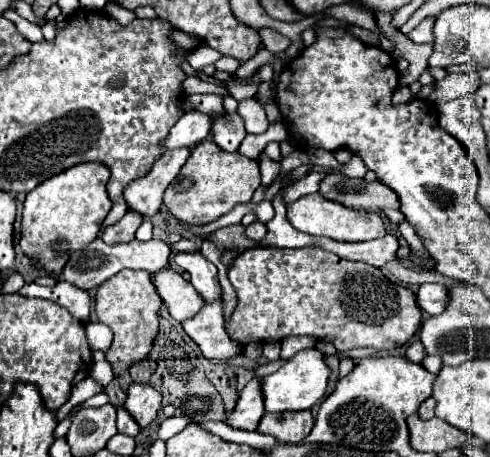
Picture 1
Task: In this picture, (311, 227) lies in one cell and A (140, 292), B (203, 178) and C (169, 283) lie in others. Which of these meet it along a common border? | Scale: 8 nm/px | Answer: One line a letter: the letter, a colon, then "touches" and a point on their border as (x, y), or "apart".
A: apart
B: apart
C: apart

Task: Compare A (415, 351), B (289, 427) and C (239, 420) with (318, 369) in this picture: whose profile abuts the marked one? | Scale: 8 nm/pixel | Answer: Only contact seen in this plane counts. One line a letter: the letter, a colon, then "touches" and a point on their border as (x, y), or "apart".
A: apart
B: touches (287, 411)
C: touches (261, 395)

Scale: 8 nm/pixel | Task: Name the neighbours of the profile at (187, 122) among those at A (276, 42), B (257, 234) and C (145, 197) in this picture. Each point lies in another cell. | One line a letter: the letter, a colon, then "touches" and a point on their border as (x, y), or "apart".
A: apart
B: apart
C: touches (177, 148)

